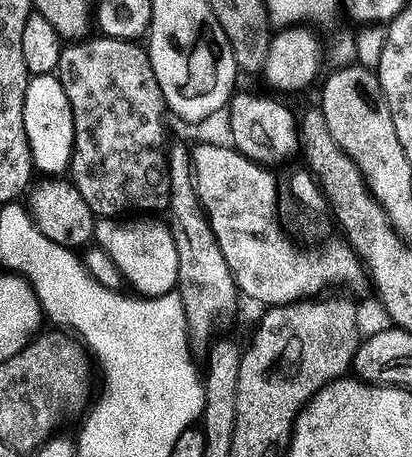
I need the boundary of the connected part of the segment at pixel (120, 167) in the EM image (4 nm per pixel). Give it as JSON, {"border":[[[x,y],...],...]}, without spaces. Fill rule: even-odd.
{"border":[[[105,36],[72,42],[62,51],[56,76],[62,81],[64,102],[74,117],[74,149],[68,170],[74,173],[72,183],[84,196],[88,208],[99,219],[117,220],[123,216],[154,216],[158,214],[157,210],[169,211],[172,180],[169,178],[166,144],[168,109],[147,47],[138,42]]]}

